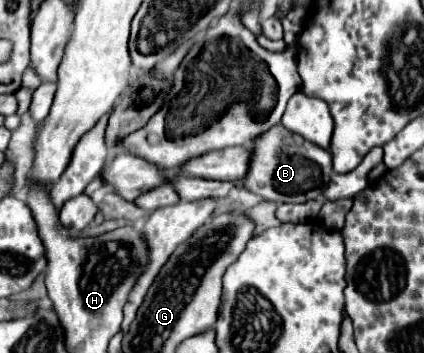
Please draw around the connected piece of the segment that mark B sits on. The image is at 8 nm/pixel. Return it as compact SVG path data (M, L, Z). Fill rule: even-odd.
M277 124L275 128L265 132L261 138L257 138L253 146L251 168L245 178L245 188L277 204L309 202L319 198L325 192L331 180L331 174L333 174L331 154L325 148L313 142L307 142L299 134L293 134L281 128L281 124Z

